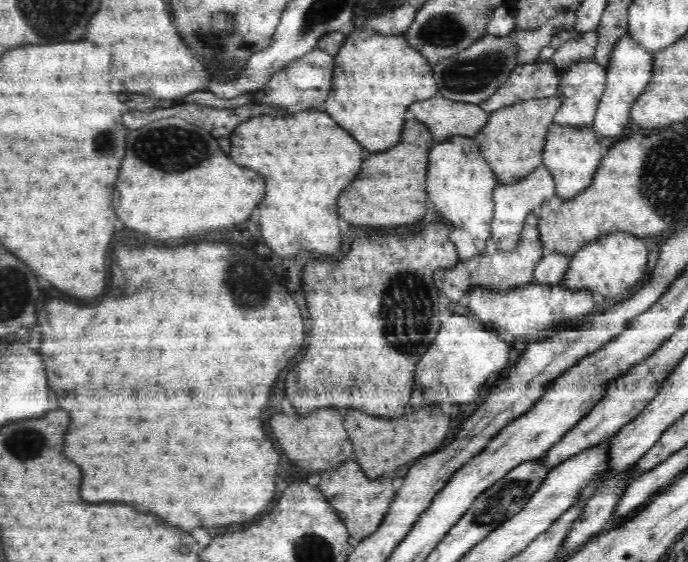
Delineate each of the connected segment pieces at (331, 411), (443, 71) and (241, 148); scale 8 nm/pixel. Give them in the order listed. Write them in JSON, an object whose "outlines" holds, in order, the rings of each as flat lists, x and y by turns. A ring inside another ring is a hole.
{"outlines":[[[320,407,308,414,274,414,270,418,270,428,278,438,282,450,290,460,300,464,306,474,310,471,337,467,353,457,353,446,343,425,342,414,336,408]],[[486,34,481,40,468,46,468,49,433,66,439,94,454,101,467,103,478,104,488,100,510,77,512,69,518,66,518,54,518,45,510,34,502,37]],[[322,110,312,112,296,112,282,118,262,116,242,121,232,131,232,146,229,157,232,161,242,162,242,166,254,166,254,170,262,170,266,178,266,194,262,198,260,210,260,230,266,238,266,244,280,256,292,256,304,250,316,250,320,254,334,254,340,248,340,228,338,228,338,190,346,186,346,182,354,182,354,174,358,174,362,166,362,146,356,142,346,130,338,128,338,124],[296,236,304,236,310,248,290,248]]]}

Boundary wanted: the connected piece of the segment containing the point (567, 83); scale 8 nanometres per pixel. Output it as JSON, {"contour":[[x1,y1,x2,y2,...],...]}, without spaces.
{"contour":[[582,60,572,64,560,78,557,96,561,100,553,123,593,125,598,103,606,88,607,73,601,64]]}

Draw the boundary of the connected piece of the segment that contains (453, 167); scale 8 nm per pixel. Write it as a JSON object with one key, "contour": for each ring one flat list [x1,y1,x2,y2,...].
{"contour":[[454,135,446,137,445,141,435,143,429,152,429,165,427,166,426,193,428,200,440,211,442,217,450,222,452,228,463,228,470,232,477,250,488,248,491,243,491,222,493,219,494,203,493,193,497,180,482,156,479,146,472,138]]}

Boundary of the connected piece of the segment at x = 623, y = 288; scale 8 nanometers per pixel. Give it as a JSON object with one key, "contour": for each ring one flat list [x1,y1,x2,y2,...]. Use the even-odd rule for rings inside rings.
{"contour":[[622,230,600,235,595,241,588,242,570,256,563,284,572,290,586,289,590,294,598,292,606,300,624,297,626,292,638,284,646,274,648,251,644,241]]}

